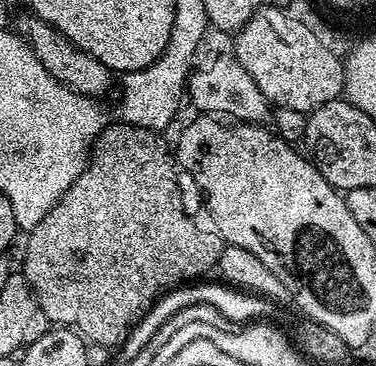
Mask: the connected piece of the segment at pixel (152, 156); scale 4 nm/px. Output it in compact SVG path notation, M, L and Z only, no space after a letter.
M114 126L108 127L99 139L96 140L94 148L91 150L89 163L84 168L82 174L69 186L69 190L45 214L43 221L30 229L26 233L27 249L23 252L23 272L22 279L27 281L31 288L31 295L34 296L44 314L47 315L48 321L55 326L66 326L74 328L79 335L86 338L92 345L100 344L103 348L118 349L123 343L123 339L130 334L132 327L144 316L156 299L162 297L168 290L182 285L184 282L194 281L196 278L203 278L207 271L214 269L219 263L219 256L225 247L224 241L220 239L214 231L202 228L199 224L194 224L187 217L187 212L183 209L183 192L179 189L179 176L177 171L177 160L171 152L158 140L156 133L150 128L136 128L134 126Z

